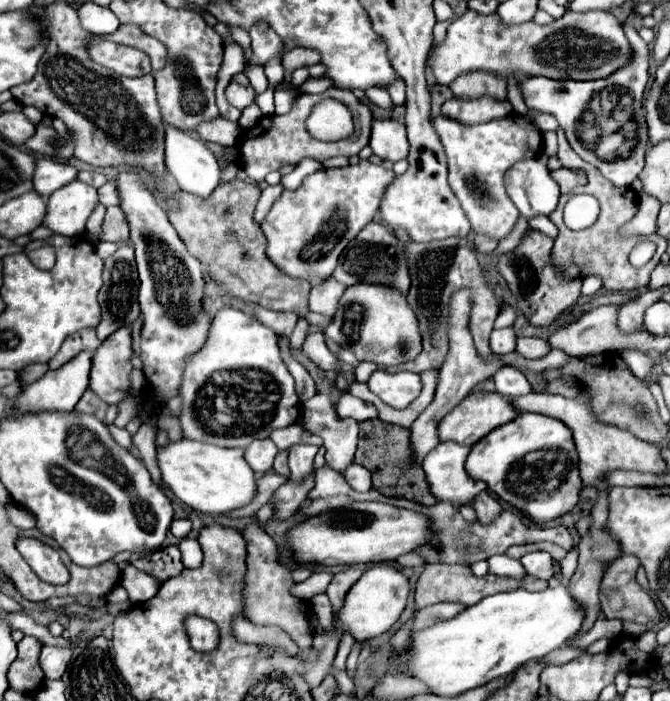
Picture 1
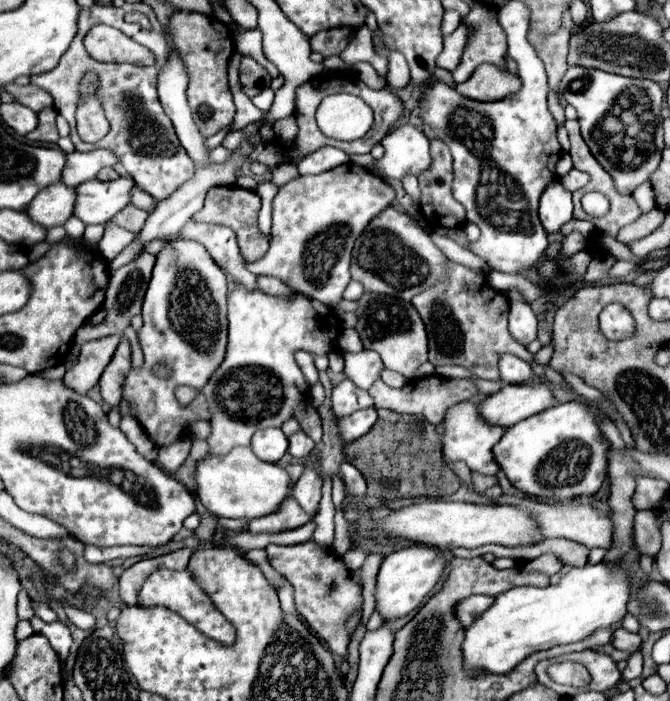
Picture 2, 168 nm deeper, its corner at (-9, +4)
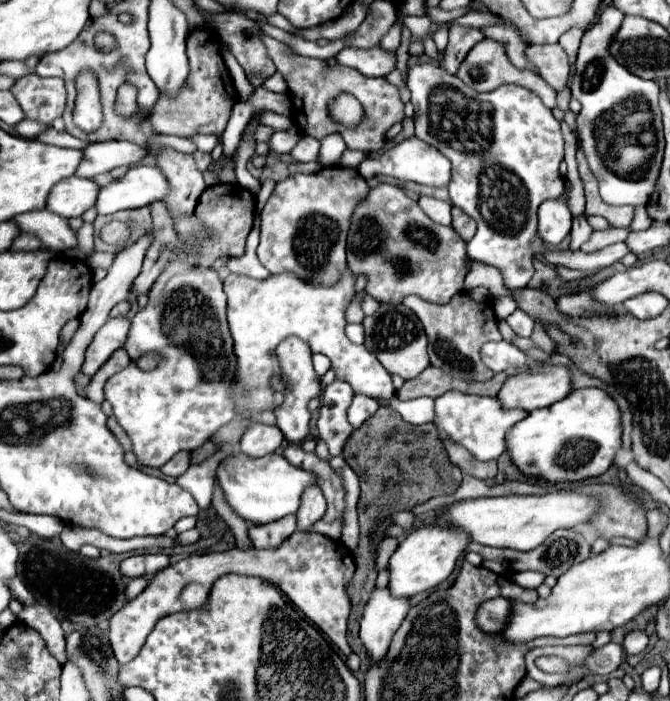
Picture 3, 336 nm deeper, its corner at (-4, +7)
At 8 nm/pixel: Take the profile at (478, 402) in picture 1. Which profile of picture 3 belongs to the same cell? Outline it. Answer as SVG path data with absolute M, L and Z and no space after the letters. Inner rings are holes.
M539 365L517 373L505 381L499 391L499 401L507 409L539 409L549 407L571 393L571 371L561 365Z

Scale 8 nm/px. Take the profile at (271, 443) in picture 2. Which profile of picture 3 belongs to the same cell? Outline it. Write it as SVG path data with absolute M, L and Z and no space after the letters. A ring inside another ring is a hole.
M253 423L243 433L243 437L239 441L239 449L241 449L241 453L245 453L249 457L263 457L263 455L275 453L281 443L283 443L283 433L279 427Z

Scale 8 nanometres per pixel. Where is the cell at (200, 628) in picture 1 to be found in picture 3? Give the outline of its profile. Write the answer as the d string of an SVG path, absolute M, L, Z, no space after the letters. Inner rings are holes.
M295 531L281 547L277 549L231 549L225 553L207 553L207 555L193 555L175 565L159 571L147 589L129 601L123 609L119 609L109 621L109 641L115 659L119 665L127 665L133 661L143 647L147 635L155 627L155 623L181 609L197 609L207 601L211 585L227 573L259 577L267 583L279 587L304 615L319 630L327 635L329 641L337 645L343 655L353 653L345 631L347 631L347 617L351 611L349 595L345 593L345 585L351 581L355 571L353 553L341 543L333 541L321 533L303 533Z

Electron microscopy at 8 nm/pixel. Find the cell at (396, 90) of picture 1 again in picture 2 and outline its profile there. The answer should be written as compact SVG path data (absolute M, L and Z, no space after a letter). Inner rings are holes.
M400 52L388 54L388 86L392 90L402 90L408 86L408 64Z

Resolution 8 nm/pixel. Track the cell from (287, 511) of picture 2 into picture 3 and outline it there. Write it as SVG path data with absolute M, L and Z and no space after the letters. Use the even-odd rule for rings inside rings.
M287 515L267 525L255 525L249 529L249 539L255 549L275 549L295 531L295 515Z

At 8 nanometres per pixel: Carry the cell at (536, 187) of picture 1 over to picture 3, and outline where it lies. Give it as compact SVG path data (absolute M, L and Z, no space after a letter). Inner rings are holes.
M549 199L539 207L539 237L549 245L559 245L571 231L571 211L561 199Z

